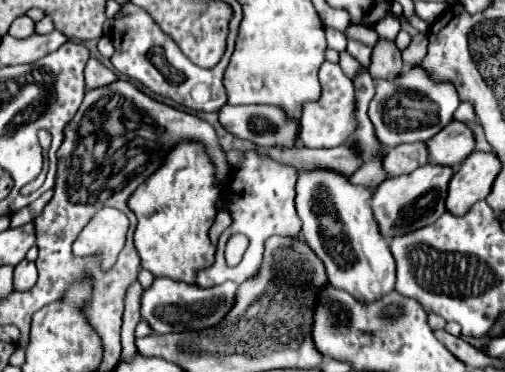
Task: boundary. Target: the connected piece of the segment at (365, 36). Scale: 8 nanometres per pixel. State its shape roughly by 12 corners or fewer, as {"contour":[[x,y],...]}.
{"contour":[[368,26],[348,28],[348,36],[366,46],[374,46],[378,34]]}

